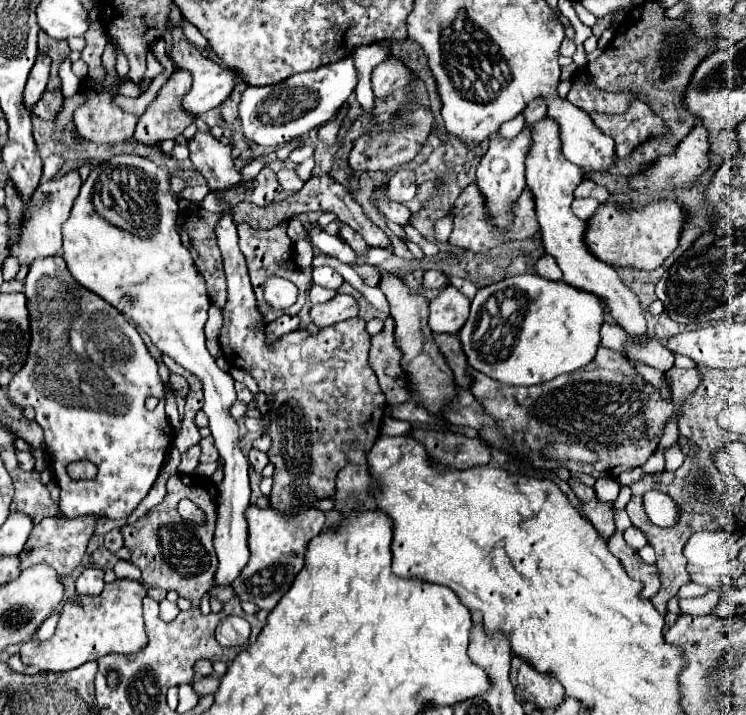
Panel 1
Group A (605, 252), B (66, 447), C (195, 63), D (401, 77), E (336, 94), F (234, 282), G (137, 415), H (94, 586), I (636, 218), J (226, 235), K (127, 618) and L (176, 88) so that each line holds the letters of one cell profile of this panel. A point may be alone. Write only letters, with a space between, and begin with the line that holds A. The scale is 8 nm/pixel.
A I
B G
C
D
E
F J
H
K
L

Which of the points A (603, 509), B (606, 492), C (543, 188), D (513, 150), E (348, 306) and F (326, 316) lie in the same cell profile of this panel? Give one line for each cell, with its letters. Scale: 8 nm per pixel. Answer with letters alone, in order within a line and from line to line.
A
B
C
D
E F

